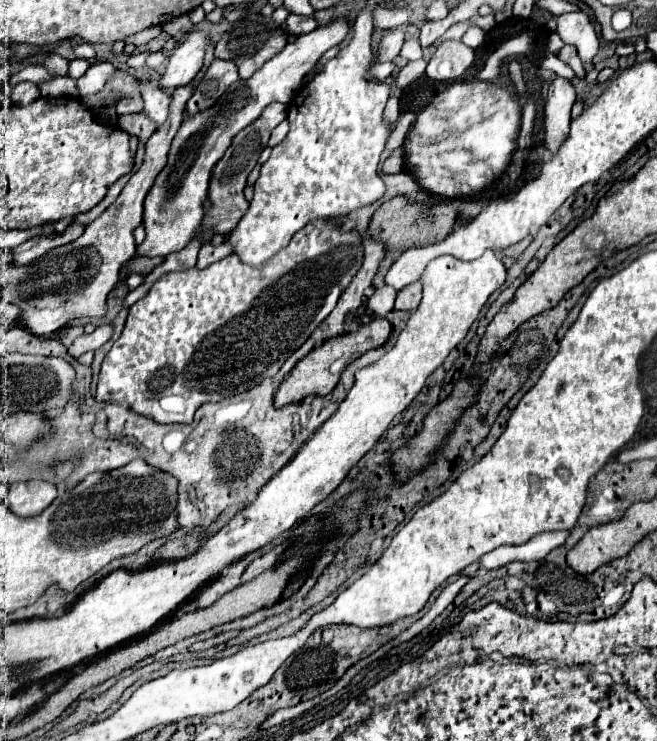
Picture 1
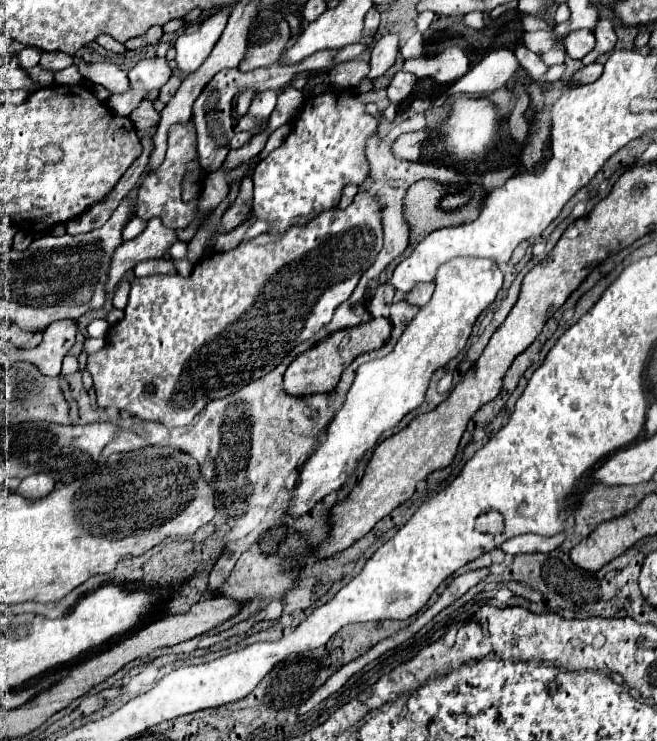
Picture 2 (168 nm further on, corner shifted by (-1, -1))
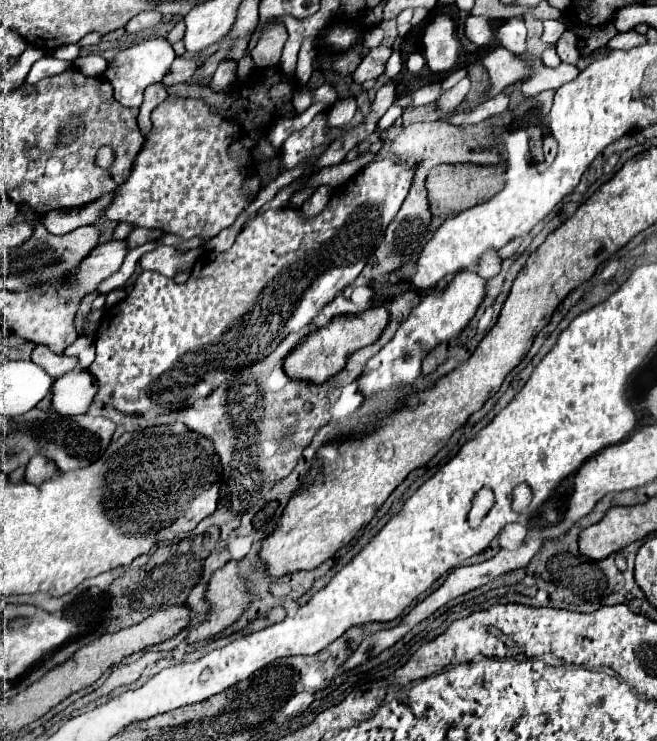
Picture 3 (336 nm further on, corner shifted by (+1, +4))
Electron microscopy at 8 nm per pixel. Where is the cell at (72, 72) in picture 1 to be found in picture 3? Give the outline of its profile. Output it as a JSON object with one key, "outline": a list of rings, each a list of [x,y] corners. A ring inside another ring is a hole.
{"outline":[[[45,56],[33,64],[33,68],[29,71],[25,82],[35,84],[37,80],[41,80],[45,76],[63,72],[67,66],[69,66],[69,62],[67,61],[59,60],[53,56]]]}

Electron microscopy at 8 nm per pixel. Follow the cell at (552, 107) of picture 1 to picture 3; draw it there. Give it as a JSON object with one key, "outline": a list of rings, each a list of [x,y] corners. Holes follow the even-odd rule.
{"outline":[[[515,16],[515,18],[509,18],[505,24],[501,24],[495,32],[499,44],[503,48],[507,48],[509,52],[513,54],[525,54],[527,52],[527,42],[525,42],[525,36],[527,36],[527,30],[525,30],[525,22],[521,16]]]}

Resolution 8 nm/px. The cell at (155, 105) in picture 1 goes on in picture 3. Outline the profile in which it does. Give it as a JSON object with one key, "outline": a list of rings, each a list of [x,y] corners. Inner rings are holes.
{"outline":[[[145,38],[145,40],[139,40],[139,42],[135,42],[135,44],[133,44],[133,46],[129,46],[129,48],[125,48],[125,50],[119,50],[119,52],[117,52],[117,56],[115,56],[115,60],[113,60],[113,62],[111,62],[111,64],[109,64],[109,66],[107,66],[107,70],[105,70],[105,78],[107,78],[107,80],[109,80],[109,82],[111,82],[111,84],[113,84],[113,88],[115,88],[115,98],[117,98],[117,100],[119,100],[119,102],[121,102],[121,104],[123,104],[123,106],[127,106],[127,108],[137,108],[137,106],[141,106],[141,102],[143,102],[143,92],[145,92],[145,88],[147,88],[147,86],[149,86],[149,84],[155,84],[155,82],[161,82],[161,78],[163,78],[163,76],[165,76],[165,72],[167,72],[167,70],[169,70],[169,66],[171,66],[171,62],[173,62],[173,60],[175,60],[175,52],[173,52],[173,46],[171,46],[171,42],[169,42],[169,40],[167,40],[167,38]],[[119,60],[123,60],[123,76],[125,76],[125,84],[123,84],[123,88],[121,88],[121,86],[119,86]]]}

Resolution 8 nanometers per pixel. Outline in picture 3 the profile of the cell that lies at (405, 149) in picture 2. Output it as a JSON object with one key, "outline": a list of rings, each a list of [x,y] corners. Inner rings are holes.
{"outline":[[[463,78],[457,86],[453,86],[451,90],[447,90],[439,100],[437,100],[437,108],[443,114],[451,114],[455,110],[455,106],[467,96],[467,92],[471,90],[471,78]]]}

